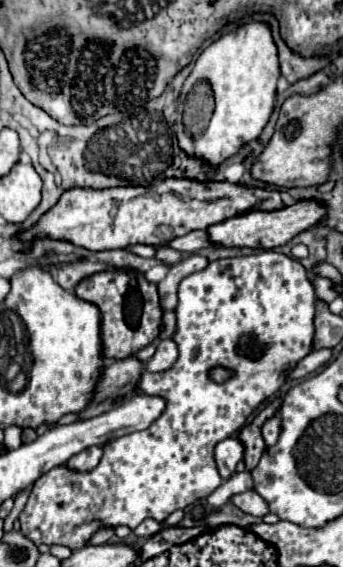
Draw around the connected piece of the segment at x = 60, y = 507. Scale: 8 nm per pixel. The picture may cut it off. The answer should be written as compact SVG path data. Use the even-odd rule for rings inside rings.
M273 250L215 260L203 272L187 276L179 284L179 304L175 310L177 332L173 340L179 346L179 358L175 366L165 372L145 372L137 386L137 392L141 394L163 396L167 400L167 410L147 430L109 440L95 470L81 474L71 472L67 466L57 466L43 474L35 482L19 516L21 532L37 546L61 544L77 550L85 546L91 534L99 528L123 524L135 530L145 518L165 522L175 510L205 500L221 484L213 446L243 428L249 414L265 398L273 396L287 380L287 372L311 352L313 312L315 294L311 282L305 278L305 268L297 260ZM213 366L227 366L235 372L235 376L223 384L215 384L207 376Z

